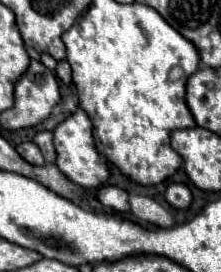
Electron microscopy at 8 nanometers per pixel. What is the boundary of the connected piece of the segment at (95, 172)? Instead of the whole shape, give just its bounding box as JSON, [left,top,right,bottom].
[53,108,109,188]

